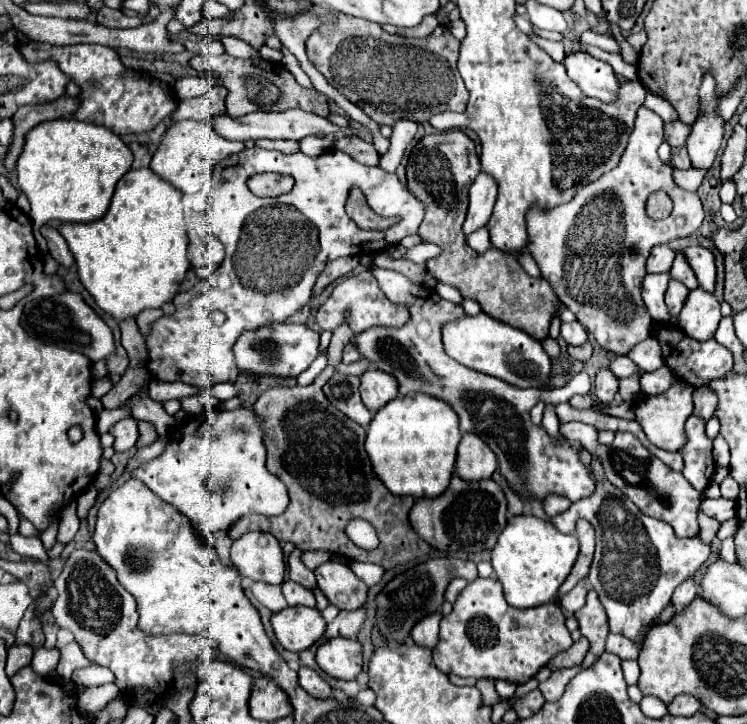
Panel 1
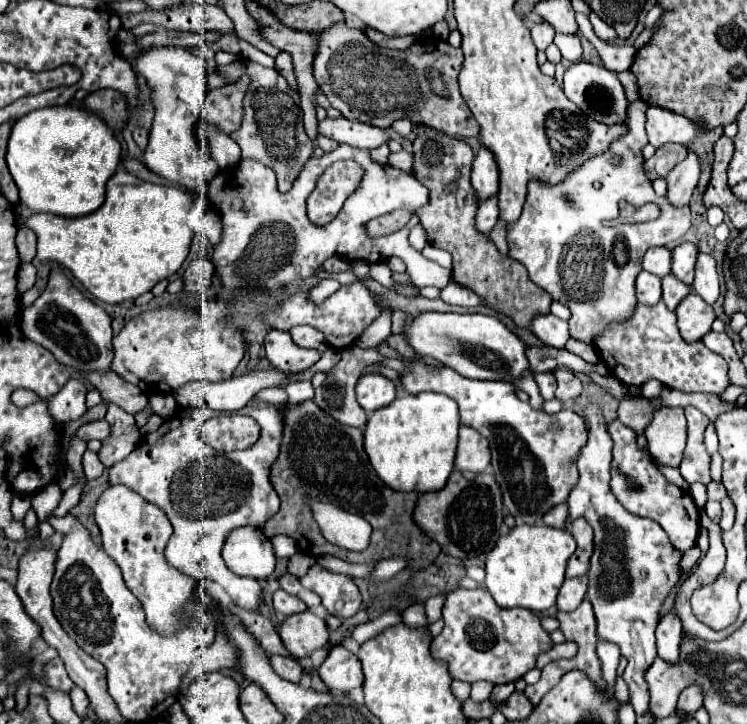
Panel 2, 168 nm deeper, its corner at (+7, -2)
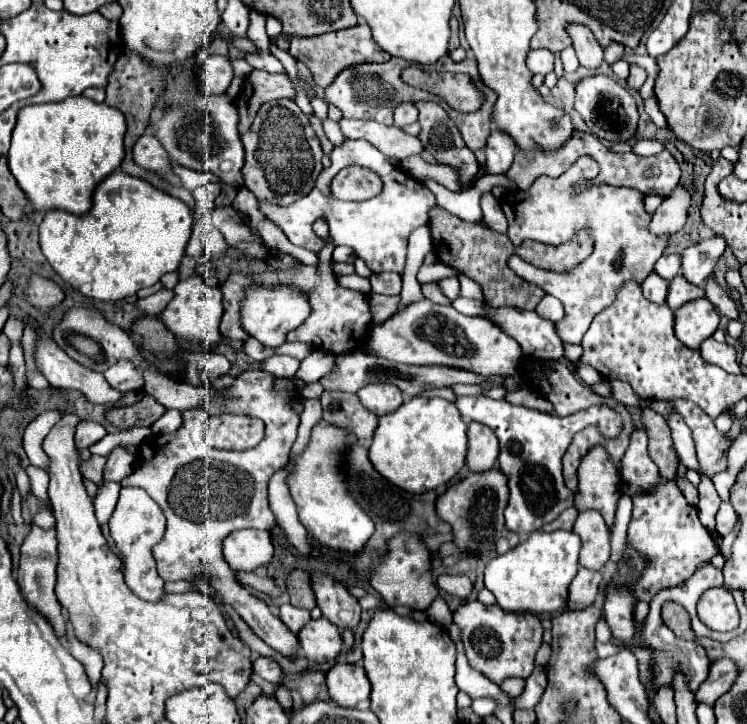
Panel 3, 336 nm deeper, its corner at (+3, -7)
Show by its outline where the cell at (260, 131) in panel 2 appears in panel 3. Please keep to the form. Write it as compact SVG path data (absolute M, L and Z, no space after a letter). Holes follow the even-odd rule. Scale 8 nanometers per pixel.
M293 99L263 103L257 111L257 119L241 141L245 147L243 177L247 189L253 191L259 201L269 199L277 205L289 205L311 191L317 175L323 169L319 139L315 137L307 115L295 105Z

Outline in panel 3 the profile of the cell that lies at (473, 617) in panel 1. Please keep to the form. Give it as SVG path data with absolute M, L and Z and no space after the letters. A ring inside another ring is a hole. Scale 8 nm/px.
M465 601L453 611L453 623L461 629L469 665L495 685L501 685L509 677L527 679L533 673L535 653L543 643L543 627L535 613L507 613L499 605L487 607L479 601Z

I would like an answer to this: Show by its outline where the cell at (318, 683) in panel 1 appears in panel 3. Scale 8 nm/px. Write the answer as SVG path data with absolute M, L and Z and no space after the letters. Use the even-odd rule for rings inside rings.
M257 657L257 659L253 659L253 669L265 679L265 681L269 681L269 683L281 683L281 679L283 679L283 669L279 667L279 663L275 663L273 659L269 659L269 657Z

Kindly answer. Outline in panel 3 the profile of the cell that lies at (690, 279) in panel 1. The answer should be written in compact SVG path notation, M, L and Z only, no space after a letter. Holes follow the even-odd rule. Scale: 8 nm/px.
M715 235L707 241L699 241L687 247L681 255L681 271L683 277L693 285L703 285L705 277L713 273L717 259L723 255L727 243L723 235Z

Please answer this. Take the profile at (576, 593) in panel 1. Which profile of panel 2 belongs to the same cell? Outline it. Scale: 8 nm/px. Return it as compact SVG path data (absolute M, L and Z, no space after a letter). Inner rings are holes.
M587 576L567 578L557 596L557 608L563 612L573 612L585 598L587 592Z

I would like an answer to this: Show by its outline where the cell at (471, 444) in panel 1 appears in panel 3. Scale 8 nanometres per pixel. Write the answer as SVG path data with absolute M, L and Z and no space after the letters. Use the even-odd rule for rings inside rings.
M471 423L467 437L469 437L469 447L467 447L465 463L469 471L483 473L483 471L493 469L499 455L499 443L493 431L489 431L489 427L485 425Z

